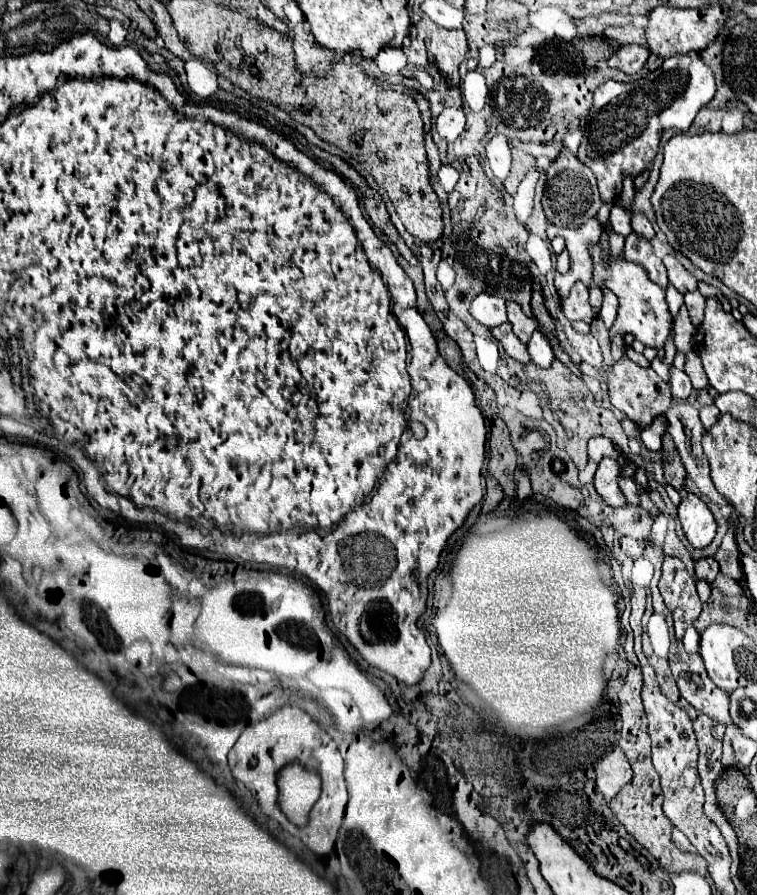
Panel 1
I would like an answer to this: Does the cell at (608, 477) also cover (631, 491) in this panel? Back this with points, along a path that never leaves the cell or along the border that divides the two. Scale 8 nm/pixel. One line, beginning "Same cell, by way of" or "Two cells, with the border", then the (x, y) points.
Two cells, with the border (621, 475), (621, 477), (619, 478), (619, 486), (622, 490), (622, 493), (624, 494), (624, 497), (626, 498), (627, 503)

